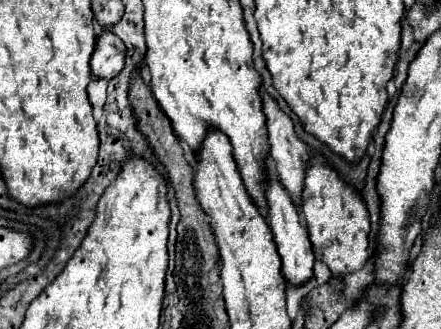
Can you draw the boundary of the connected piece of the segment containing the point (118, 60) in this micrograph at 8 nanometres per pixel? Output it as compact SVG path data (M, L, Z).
M102 28L96 38L96 48L90 58L90 68L94 76L100 78L114 78L124 66L126 46L124 42L110 30Z

